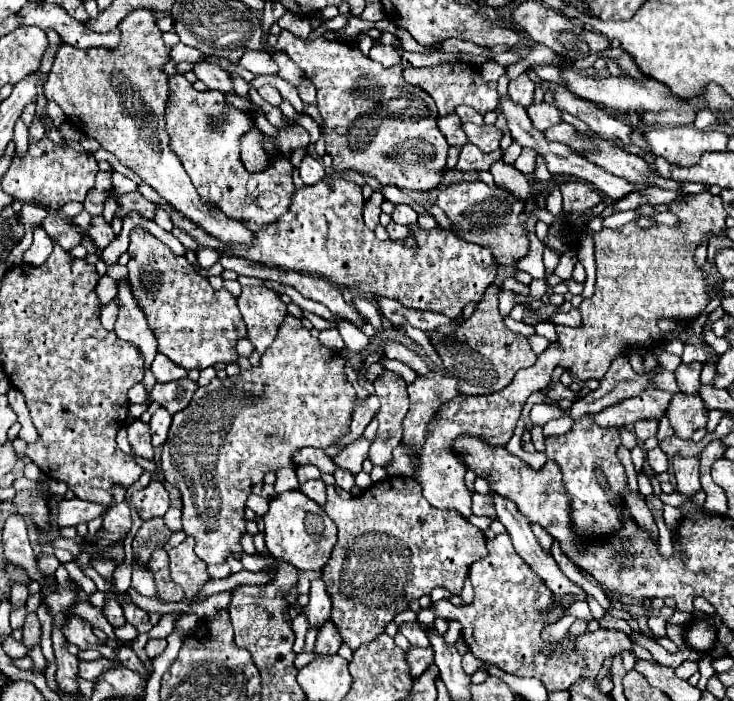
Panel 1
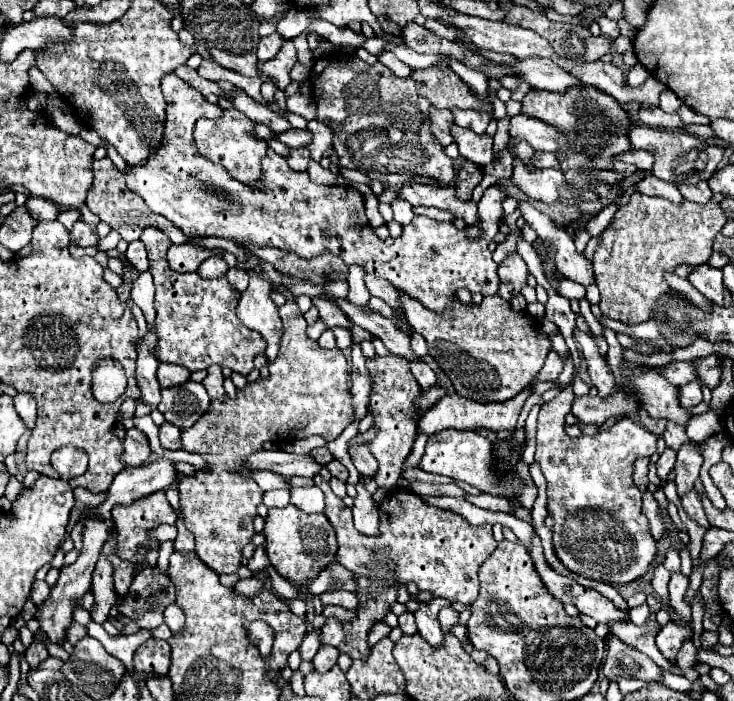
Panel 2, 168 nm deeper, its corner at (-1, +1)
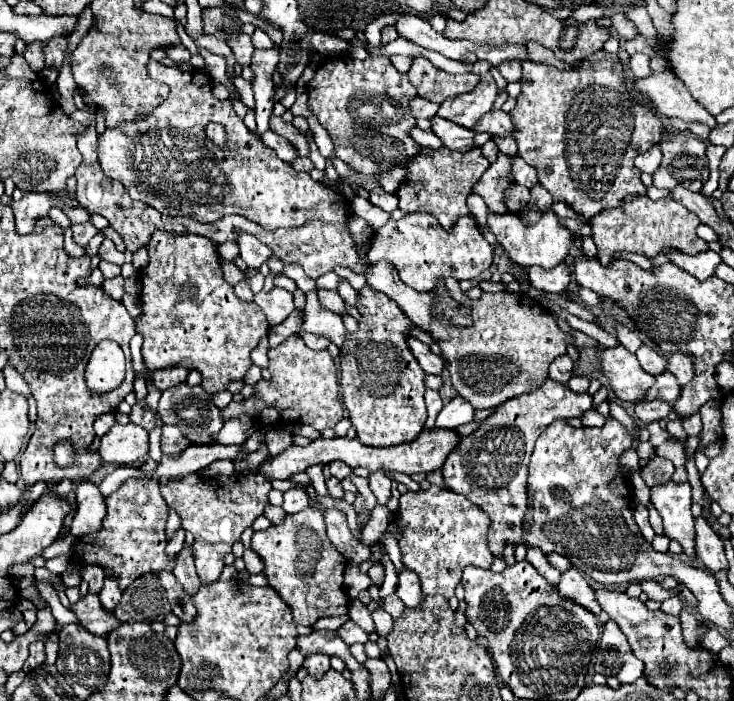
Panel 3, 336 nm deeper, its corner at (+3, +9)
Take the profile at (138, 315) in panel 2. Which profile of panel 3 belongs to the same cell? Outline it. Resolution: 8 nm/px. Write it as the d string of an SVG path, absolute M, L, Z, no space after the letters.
M136 375L133 384L133 390L136 394L137 402L141 404L144 408L147 407L146 399L147 396L147 388L145 384L145 380L141 378L139 375Z

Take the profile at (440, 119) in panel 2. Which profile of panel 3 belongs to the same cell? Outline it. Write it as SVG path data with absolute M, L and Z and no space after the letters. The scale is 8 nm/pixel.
M412 98L410 102L410 114L416 118L416 126L420 130L430 130L430 118L436 114L438 110L438 104L436 102L430 102L426 98Z

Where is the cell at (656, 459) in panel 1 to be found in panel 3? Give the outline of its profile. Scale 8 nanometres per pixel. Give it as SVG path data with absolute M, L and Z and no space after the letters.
M652 458L642 470L640 470L640 476L644 478L646 486L652 488L652 486L658 486L658 484L666 484L672 480L672 474L674 474L674 464L666 458Z

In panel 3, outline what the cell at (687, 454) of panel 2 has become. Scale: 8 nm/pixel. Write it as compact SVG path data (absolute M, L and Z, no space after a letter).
M688 482L676 484L660 484L652 488L652 504L660 512L664 520L664 534L670 540L676 540L684 550L686 556L692 560L696 558L696 530L694 530L694 518L690 512L692 506L692 486Z

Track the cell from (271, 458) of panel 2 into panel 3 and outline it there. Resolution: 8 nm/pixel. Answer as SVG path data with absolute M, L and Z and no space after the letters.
M212 444L212 446L188 446L178 458L168 458L164 456L162 462L154 462L154 460L146 460L146 464L140 466L140 470L150 478L152 474L158 472L160 478L170 476L174 478L182 478L188 474L194 474L206 466L210 466L216 460L228 458L228 460L236 460L242 458L240 454L242 446L224 446L224 444Z

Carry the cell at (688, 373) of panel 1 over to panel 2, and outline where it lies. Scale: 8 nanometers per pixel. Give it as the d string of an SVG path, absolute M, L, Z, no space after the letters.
M688 360L688 362L670 362L666 366L666 370L662 372L662 376L672 382L674 386L684 386L692 380L696 380L696 368L694 368L694 360Z

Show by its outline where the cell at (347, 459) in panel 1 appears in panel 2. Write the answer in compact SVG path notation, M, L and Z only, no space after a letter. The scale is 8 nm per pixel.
M332 460L332 462L328 462L326 468L330 470L332 476L336 476L336 478L340 478L340 480L346 482L346 478L348 478L348 470L346 470L346 466L344 466L340 460Z

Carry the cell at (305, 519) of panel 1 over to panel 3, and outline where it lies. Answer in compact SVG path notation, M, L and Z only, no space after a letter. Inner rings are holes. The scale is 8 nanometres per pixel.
M308 506L298 514L288 514L280 526L254 532L252 550L264 562L264 576L268 584L292 606L296 624L312 626L318 618L348 614L350 598L344 590L344 570L348 562L328 540L322 510ZM298 554L302 558L302 578L298 572Z

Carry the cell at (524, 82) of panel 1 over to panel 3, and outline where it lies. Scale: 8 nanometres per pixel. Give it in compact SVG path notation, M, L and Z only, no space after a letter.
M598 50L590 58L582 60L576 70L556 70L554 66L534 64L530 60L524 60L522 68L522 94L510 112L514 122L512 138L518 144L518 156L536 168L540 184L554 198L564 198L586 220L602 210L620 206L620 202L632 194L646 196L646 186L640 180L640 170L636 170L634 158L660 140L664 124L650 106L638 104L630 98L622 60Z

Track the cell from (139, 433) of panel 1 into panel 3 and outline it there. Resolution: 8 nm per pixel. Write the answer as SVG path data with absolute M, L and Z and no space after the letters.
M116 424L100 440L100 456L106 464L138 464L148 454L148 432L136 424Z

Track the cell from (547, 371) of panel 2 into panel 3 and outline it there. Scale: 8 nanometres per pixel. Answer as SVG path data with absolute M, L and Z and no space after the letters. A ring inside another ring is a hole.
M546 380L546 384L532 394L524 394L498 406L470 436L460 438L460 446L452 450L448 462L442 466L442 476L448 490L464 494L470 502L480 506L490 516L488 548L494 558L504 558L504 546L522 544L522 516L526 512L526 476L528 460L536 438L556 418L580 418L592 408L590 394L576 394L566 384ZM514 426L514 428L496 428Z

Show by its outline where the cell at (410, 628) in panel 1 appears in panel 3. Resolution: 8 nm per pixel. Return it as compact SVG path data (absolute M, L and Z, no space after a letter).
M392 594L392 596L386 596L384 598L384 610L396 620L396 618L400 618L402 616L402 612L404 612L404 602L400 602L400 598L396 598L396 594Z

